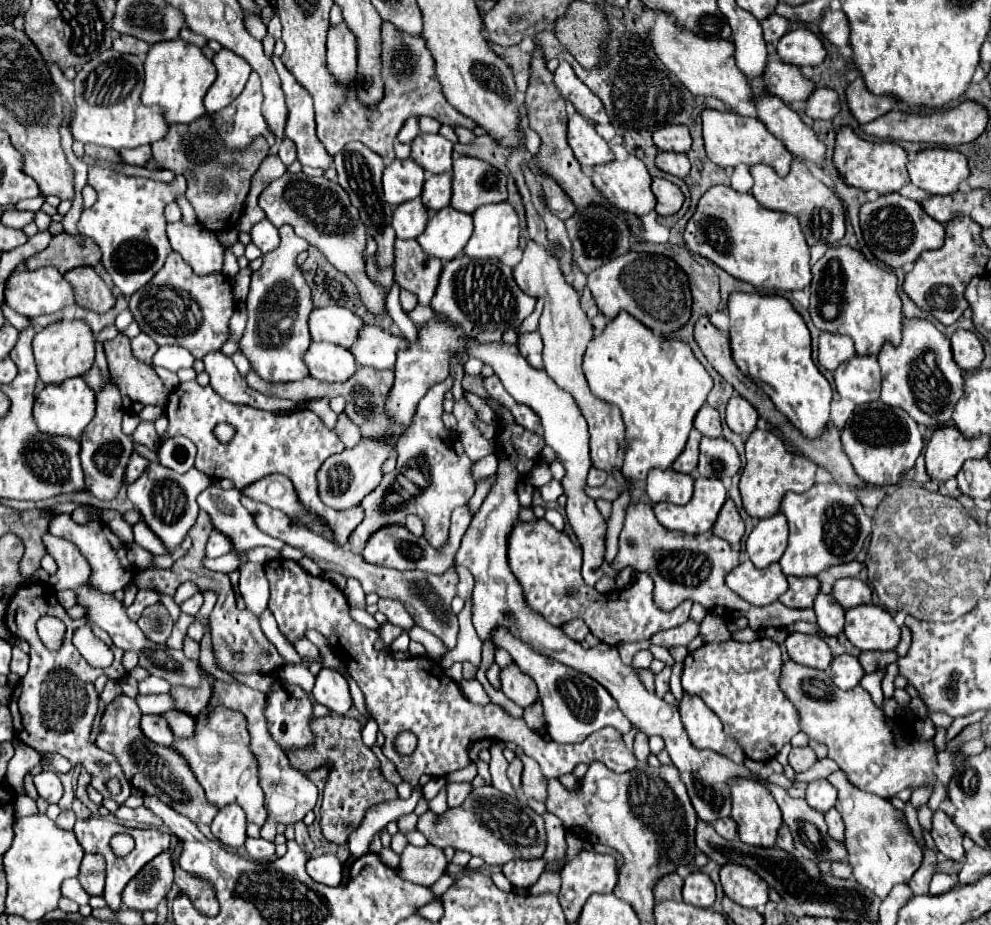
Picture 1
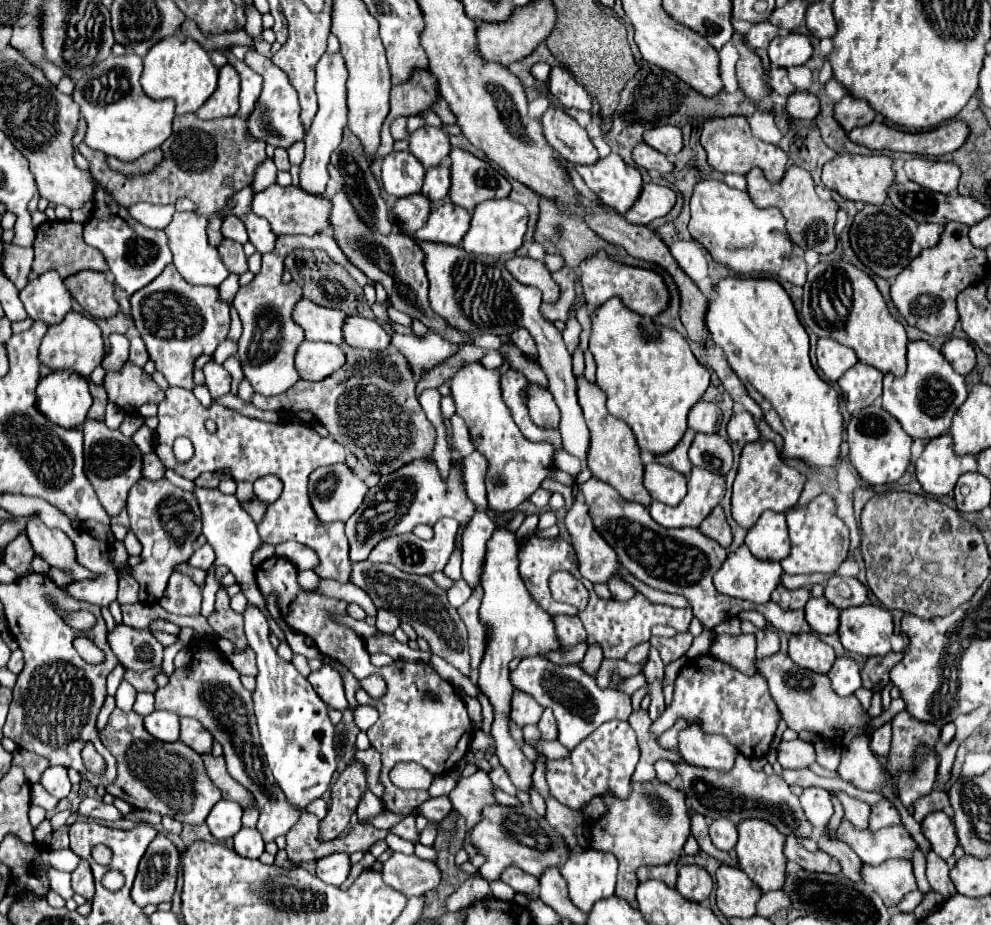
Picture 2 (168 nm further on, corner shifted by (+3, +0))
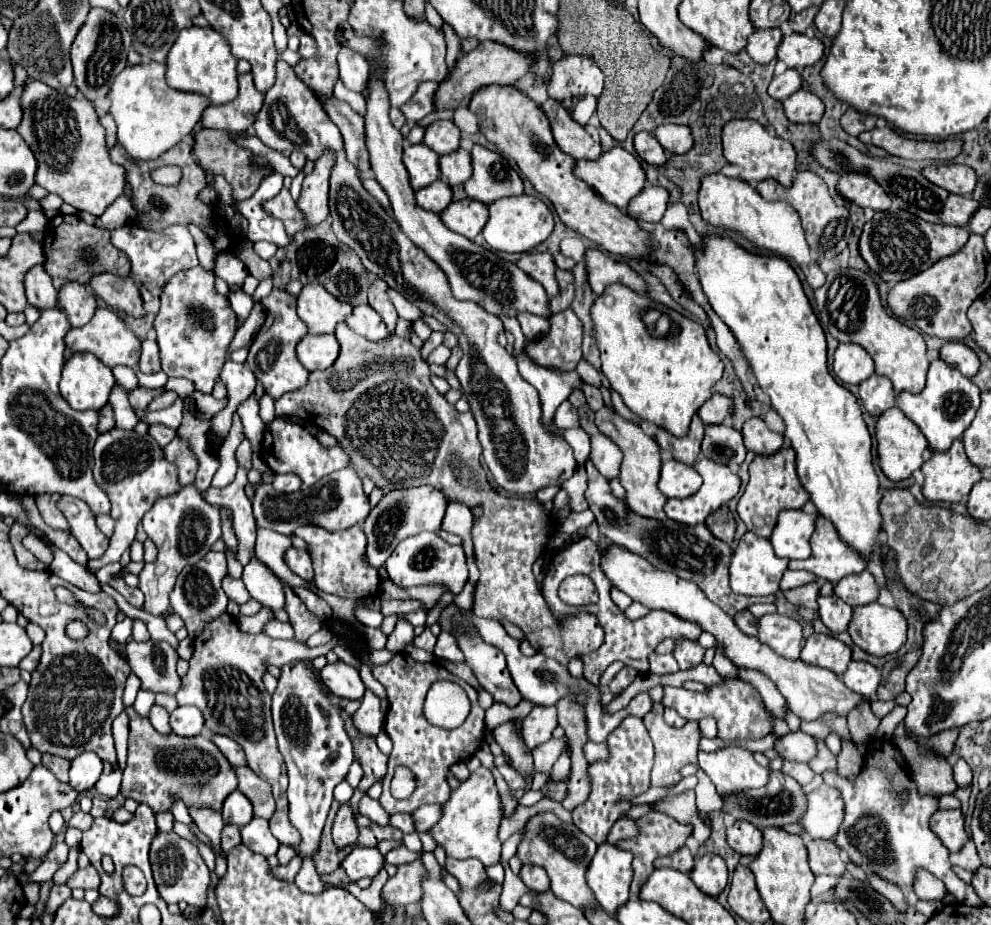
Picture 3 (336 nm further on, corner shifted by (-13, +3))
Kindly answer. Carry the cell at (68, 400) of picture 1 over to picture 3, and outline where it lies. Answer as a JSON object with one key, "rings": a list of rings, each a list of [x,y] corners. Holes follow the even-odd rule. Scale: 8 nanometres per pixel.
{"rings":[[[74,352],[62,370],[60,392],[76,410],[100,410],[108,402],[114,376],[94,354]]]}

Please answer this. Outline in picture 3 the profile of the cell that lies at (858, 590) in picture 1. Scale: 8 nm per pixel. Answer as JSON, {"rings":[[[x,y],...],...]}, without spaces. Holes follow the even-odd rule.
{"rings":[[[862,570],[860,574],[844,576],[834,586],[834,594],[838,598],[842,598],[852,608],[874,602],[878,598],[878,592],[880,592],[880,586],[878,586],[876,578],[868,570]]]}

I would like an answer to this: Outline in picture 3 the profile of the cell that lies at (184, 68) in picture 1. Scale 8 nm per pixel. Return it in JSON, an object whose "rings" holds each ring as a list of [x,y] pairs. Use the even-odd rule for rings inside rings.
{"rings":[[[184,28],[180,30],[174,46],[168,52],[168,72],[166,82],[174,90],[182,92],[196,92],[210,98],[212,104],[226,104],[238,96],[238,82],[236,82],[236,56],[230,50],[228,40],[216,32],[214,28]]]}

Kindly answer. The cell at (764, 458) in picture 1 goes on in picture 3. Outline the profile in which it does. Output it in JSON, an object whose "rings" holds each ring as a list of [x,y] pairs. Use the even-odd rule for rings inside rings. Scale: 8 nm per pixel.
{"rings":[[[782,448],[776,454],[768,458],[756,456],[750,464],[750,482],[738,500],[738,516],[746,524],[750,532],[754,532],[760,538],[770,538],[778,512],[788,508],[802,508],[808,502],[808,494],[804,494],[804,488],[800,486],[796,478],[796,458],[792,448]]]}

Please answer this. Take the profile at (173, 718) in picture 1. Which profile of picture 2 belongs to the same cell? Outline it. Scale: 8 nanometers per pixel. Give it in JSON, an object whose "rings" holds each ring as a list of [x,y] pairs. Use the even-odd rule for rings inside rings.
{"rings":[[[192,717],[180,719],[180,741],[186,743],[196,753],[206,753],[212,749],[212,735],[208,729],[200,725],[200,721]]]}

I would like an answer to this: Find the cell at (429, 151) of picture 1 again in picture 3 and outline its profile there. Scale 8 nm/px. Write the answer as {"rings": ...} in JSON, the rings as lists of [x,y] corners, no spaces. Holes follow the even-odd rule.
{"rings":[[[436,120],[424,132],[424,144],[436,154],[450,154],[454,148],[460,148],[460,130],[452,120]]]}

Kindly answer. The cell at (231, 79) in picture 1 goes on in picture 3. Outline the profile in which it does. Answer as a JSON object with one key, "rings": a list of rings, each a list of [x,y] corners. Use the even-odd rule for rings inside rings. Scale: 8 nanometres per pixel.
{"rings":[[[252,74],[238,76],[238,96],[222,106],[208,106],[202,114],[202,128],[216,128],[226,132],[248,132],[262,108],[262,94],[252,82]]]}

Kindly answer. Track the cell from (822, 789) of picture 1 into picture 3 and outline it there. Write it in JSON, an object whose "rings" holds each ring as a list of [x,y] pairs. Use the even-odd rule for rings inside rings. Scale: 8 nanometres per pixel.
{"rings":[[[822,784],[818,790],[806,794],[806,812],[798,820],[798,824],[814,840],[830,840],[840,828],[842,818],[844,802],[840,798],[840,792]]]}

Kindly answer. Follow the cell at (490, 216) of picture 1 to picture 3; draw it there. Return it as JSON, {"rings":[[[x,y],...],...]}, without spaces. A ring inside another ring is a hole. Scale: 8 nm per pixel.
{"rings":[[[528,194],[508,196],[492,202],[488,208],[490,208],[490,220],[484,226],[482,236],[492,250],[516,252],[516,254],[528,252],[536,248],[540,242],[544,242],[554,230],[554,218],[550,208],[536,196],[528,196]]]}

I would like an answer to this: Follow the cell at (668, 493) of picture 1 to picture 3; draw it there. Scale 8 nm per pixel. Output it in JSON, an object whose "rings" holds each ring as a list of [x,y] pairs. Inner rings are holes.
{"rings":[[[676,460],[662,462],[658,488],[662,490],[666,498],[692,496],[700,486],[702,486],[702,478],[692,466],[684,462],[676,462]]]}

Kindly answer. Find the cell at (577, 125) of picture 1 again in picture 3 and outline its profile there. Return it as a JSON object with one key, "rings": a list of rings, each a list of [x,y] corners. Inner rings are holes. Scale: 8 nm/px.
{"rings":[[[546,100],[540,108],[548,116],[552,136],[564,154],[568,154],[576,160],[582,160],[582,158],[594,160],[602,154],[600,144],[592,140],[592,136],[584,130],[584,126],[580,126],[578,122],[574,122],[570,118],[570,114],[564,110],[564,106],[560,102]]]}

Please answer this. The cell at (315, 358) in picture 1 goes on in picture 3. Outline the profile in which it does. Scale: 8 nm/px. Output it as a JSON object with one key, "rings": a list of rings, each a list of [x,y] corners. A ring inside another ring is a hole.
{"rings":[[[306,334],[296,346],[296,356],[308,372],[330,368],[338,358],[338,352],[340,344],[334,334]]]}

